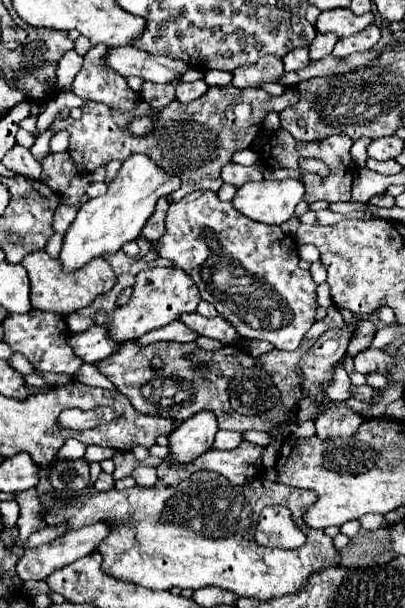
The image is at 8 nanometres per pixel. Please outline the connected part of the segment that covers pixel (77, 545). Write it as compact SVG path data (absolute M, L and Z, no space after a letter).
M95 522L85 528L69 530L61 538L39 546L27 548L19 560L19 576L23 580L45 580L57 568L63 568L91 552L113 532L111 524Z

